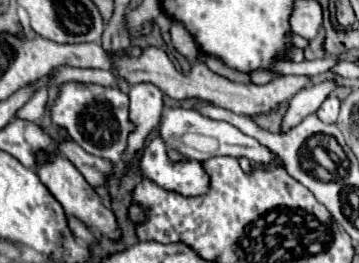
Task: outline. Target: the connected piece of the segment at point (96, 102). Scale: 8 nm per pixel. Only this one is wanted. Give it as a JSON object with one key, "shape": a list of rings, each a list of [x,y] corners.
{"shape":[[[64,83],[60,95],[52,105],[52,123],[70,133],[72,141],[84,151],[106,157],[112,163],[120,163],[128,145],[128,135],[134,131],[134,123],[128,117],[128,95],[116,87]]]}

